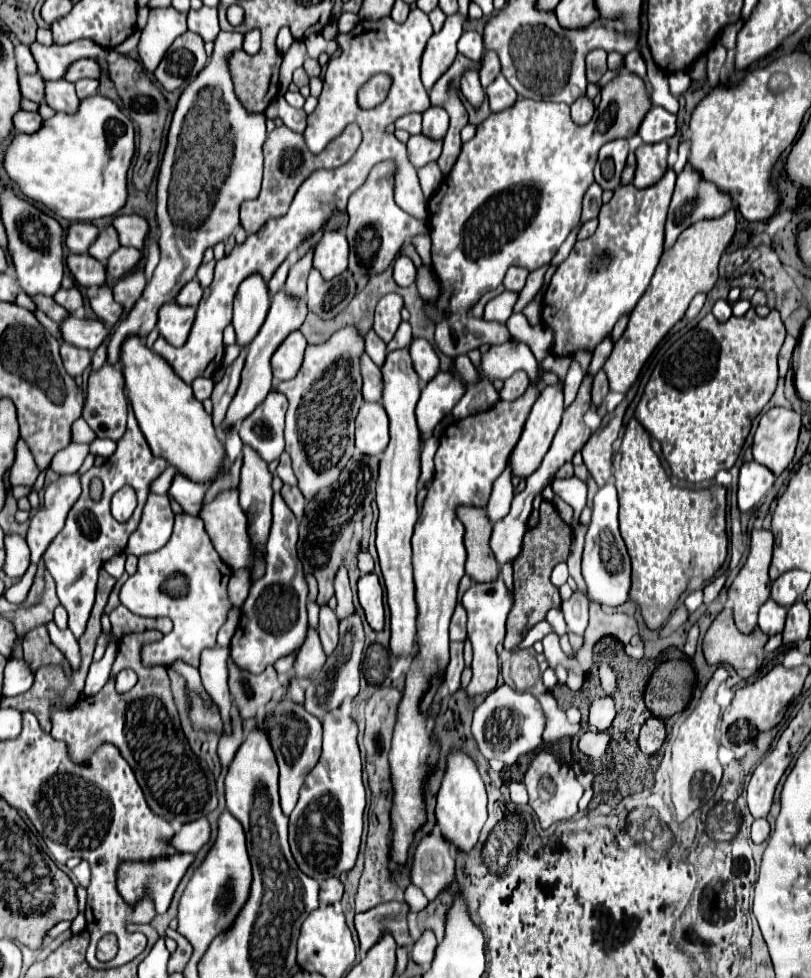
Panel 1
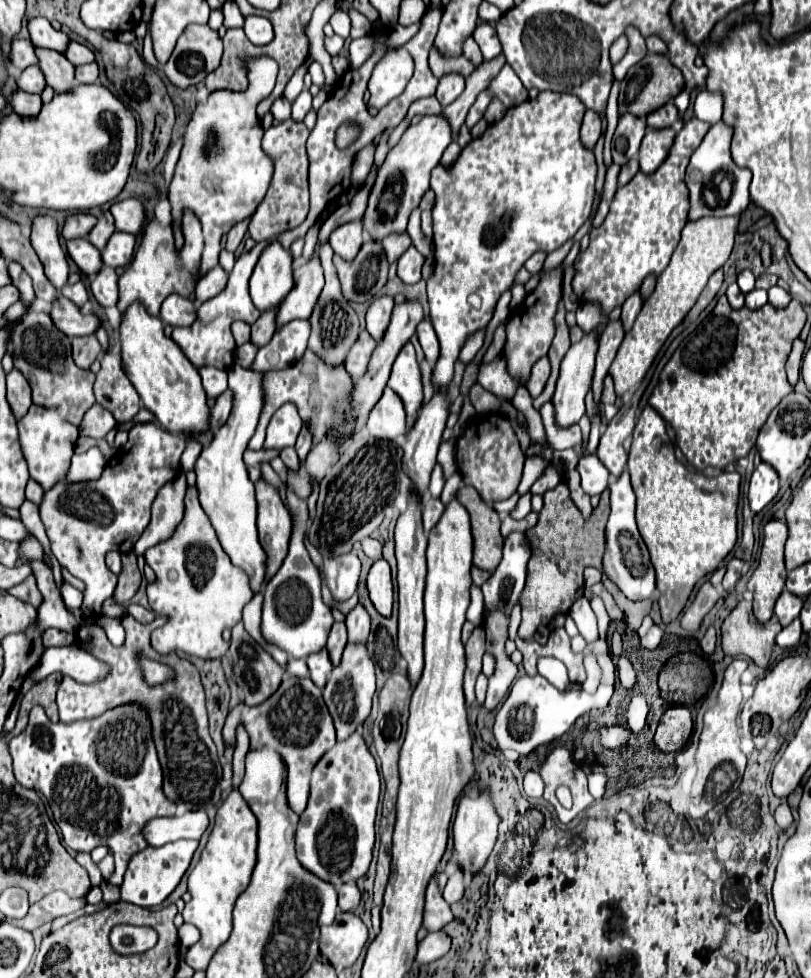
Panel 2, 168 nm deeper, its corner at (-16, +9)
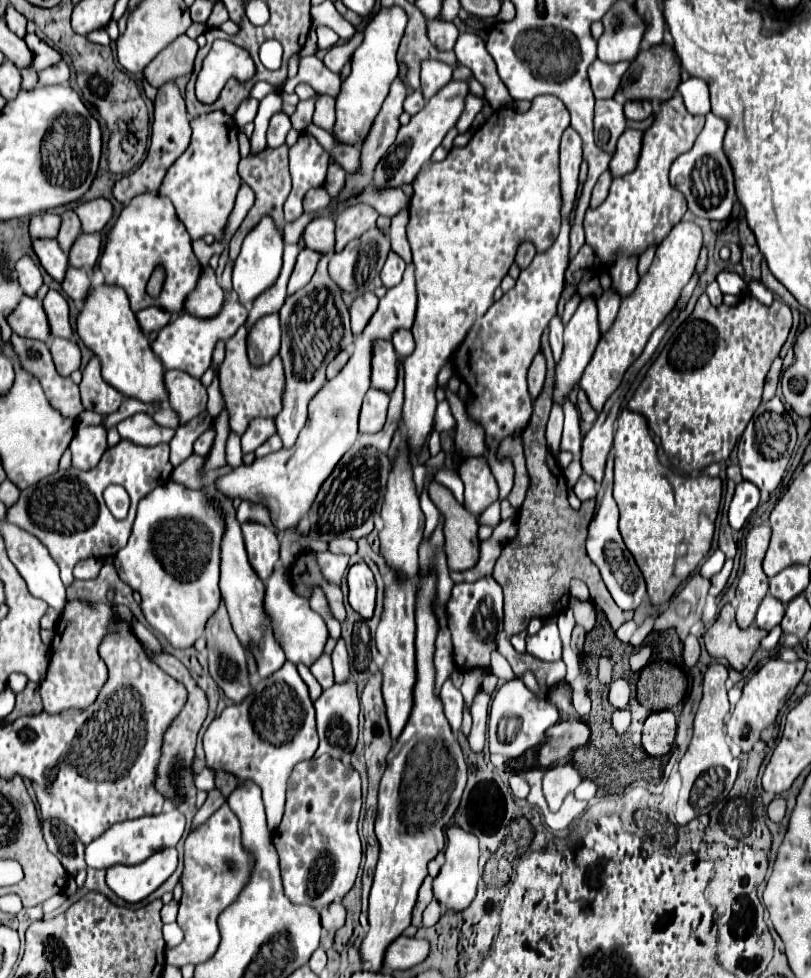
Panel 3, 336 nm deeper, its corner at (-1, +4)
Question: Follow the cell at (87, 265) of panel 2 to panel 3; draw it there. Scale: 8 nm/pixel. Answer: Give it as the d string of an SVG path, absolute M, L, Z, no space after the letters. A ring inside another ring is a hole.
M35 240L33 250L39 256L41 266L51 274L51 278L63 282L69 268L69 256L59 248L57 240Z

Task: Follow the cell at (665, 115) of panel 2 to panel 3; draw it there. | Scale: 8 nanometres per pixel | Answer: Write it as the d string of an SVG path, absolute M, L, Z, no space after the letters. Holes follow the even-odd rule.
M625 104L625 116L627 116L629 120L641 122L641 120L649 118L651 114L653 114L651 104Z

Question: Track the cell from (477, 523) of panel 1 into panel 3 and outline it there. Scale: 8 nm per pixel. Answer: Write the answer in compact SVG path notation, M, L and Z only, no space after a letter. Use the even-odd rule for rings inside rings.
M431 482L429 496L439 512L445 516L445 554L449 570L469 570L479 562L479 520L467 512L451 494L449 488Z

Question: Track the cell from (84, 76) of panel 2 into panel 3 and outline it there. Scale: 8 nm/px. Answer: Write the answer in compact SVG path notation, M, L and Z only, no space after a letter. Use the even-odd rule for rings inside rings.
M59 62L53 68L45 68L39 72L39 84L41 86L51 86L51 84L69 84L71 78L71 68L67 62Z

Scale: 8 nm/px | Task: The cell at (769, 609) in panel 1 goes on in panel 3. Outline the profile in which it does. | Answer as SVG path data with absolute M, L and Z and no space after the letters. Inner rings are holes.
M765 596L759 610L757 610L757 616L755 616L755 624L759 628L765 628L765 630L771 630L775 628L781 618L785 614L785 602L773 598L773 596Z

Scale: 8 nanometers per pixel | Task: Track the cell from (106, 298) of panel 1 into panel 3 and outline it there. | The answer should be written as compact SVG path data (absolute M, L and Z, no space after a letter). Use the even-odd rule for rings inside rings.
M69 268L67 278L63 280L61 286L63 286L65 294L69 294L69 298L83 302L87 298L87 294L89 294L91 280L89 280L87 270L83 270L83 268Z

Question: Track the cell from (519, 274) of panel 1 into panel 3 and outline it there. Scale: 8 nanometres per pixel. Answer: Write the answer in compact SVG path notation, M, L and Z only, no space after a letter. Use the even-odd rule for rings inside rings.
M523 244L523 246L517 250L517 256L515 256L515 264L519 266L519 270L525 268L525 266L529 266L531 260L533 260L533 256L535 256L533 244Z

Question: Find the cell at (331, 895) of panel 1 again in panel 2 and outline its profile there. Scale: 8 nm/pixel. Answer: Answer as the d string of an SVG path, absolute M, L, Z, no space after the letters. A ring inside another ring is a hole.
M344 883L338 889L338 907L340 911L352 911L356 909L360 903L360 891L356 887L356 883Z

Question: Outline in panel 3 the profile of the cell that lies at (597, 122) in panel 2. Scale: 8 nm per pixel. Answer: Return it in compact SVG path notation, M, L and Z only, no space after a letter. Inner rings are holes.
M569 126L561 138L561 194L565 208L559 238L547 252L535 254L533 262L519 274L515 288L503 294L503 298L495 302L485 316L475 320L471 332L451 358L455 372L473 392L473 404L467 406L467 412L485 428L489 450L495 450L505 436L527 426L533 412L533 400L527 392L527 368L541 348L541 334L557 312L557 302L563 290L563 274L569 264L569 212L577 192L581 162L581 136L577 136L577 132Z

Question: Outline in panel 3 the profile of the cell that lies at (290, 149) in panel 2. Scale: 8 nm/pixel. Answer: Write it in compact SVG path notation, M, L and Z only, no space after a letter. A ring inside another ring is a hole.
M283 144L279 148L265 148L263 152L259 154L249 154L245 158L241 158L239 162L239 176L243 178L245 184L251 186L251 190L255 192L255 204L253 208L249 210L249 214L245 216L243 224L239 226L239 230L235 232L235 236L231 238L231 244L229 244L229 258L235 260L239 256L239 250L241 250L241 244L243 244L243 238L261 222L263 216L271 216L273 220L279 220L279 230L285 226L285 218L283 218L283 204L289 196L289 190L291 190L291 176L289 176L289 160L287 160L287 152L289 152L289 146Z

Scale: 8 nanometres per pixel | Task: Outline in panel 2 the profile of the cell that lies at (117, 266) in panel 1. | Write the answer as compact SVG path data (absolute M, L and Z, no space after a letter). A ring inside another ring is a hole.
M112 233L112 239L108 239L102 255L102 265L104 267L116 267L122 269L132 261L136 249L136 237L130 233Z

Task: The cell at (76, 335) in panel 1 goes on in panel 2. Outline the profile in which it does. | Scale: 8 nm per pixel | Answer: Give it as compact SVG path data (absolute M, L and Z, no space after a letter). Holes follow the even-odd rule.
M66 297L56 299L56 303L52 303L50 317L56 323L56 327L70 339L80 337L80 335L92 335L96 331L96 327L100 325L96 315L92 315L92 313L82 315L80 309Z

